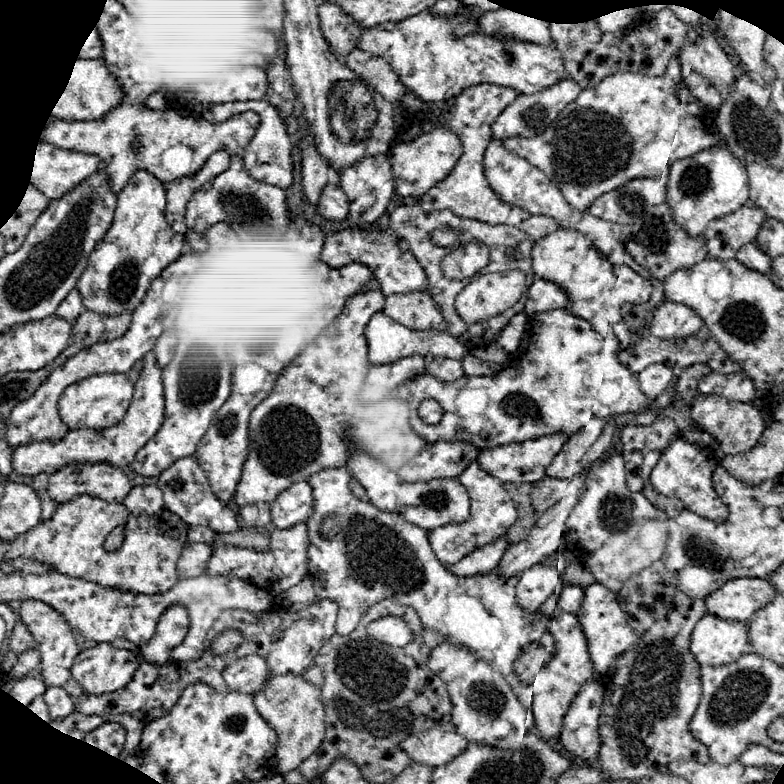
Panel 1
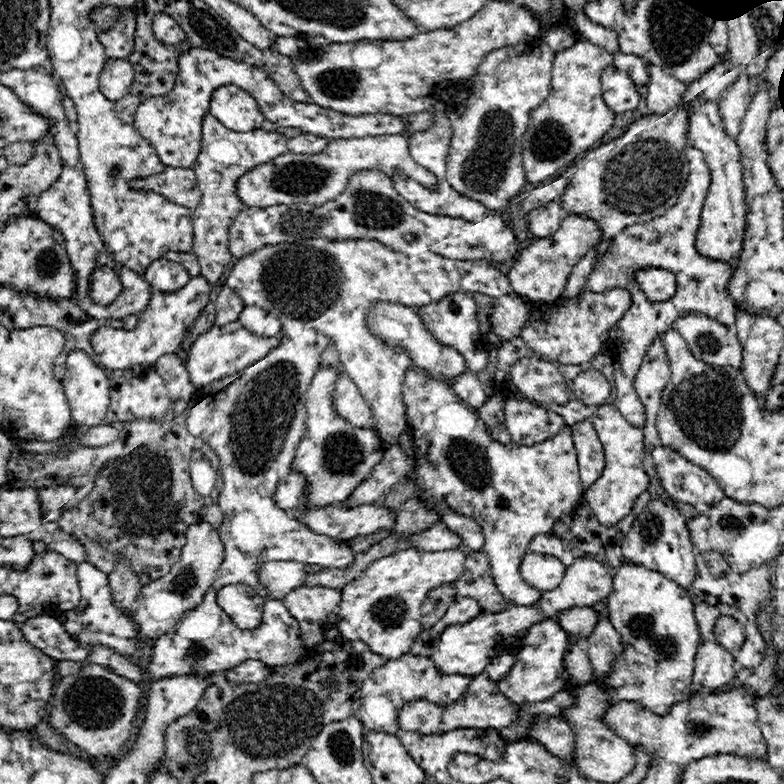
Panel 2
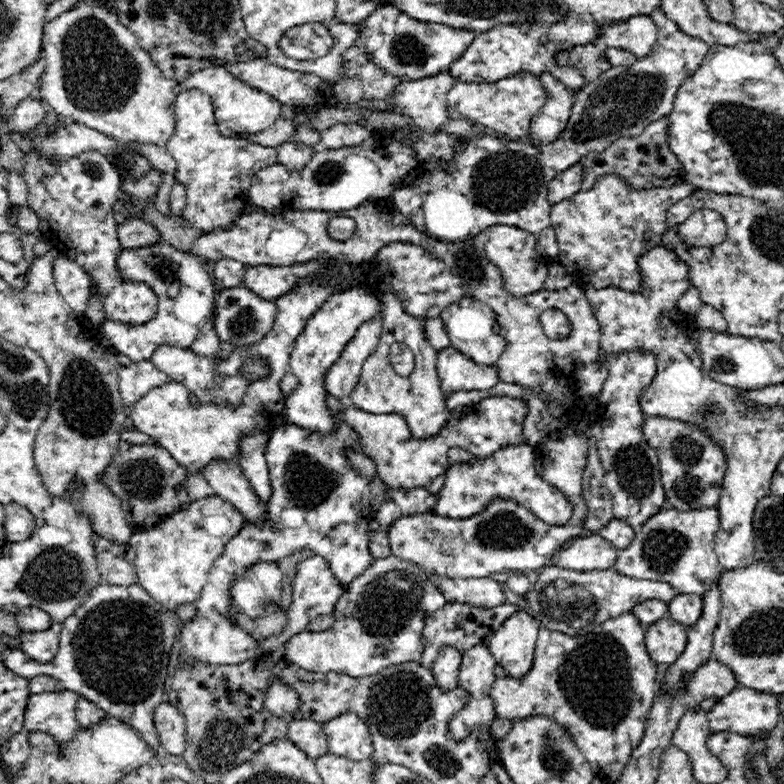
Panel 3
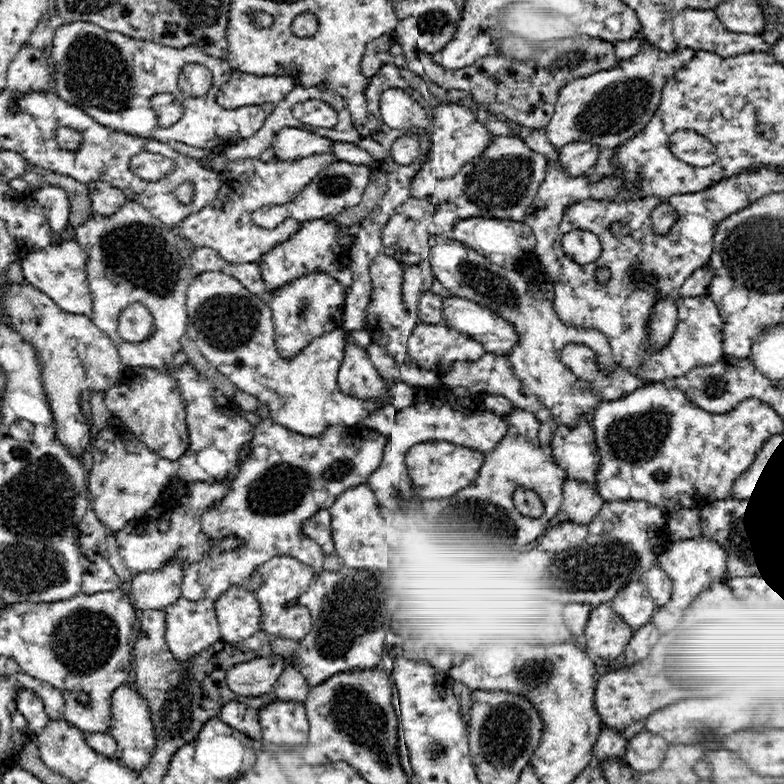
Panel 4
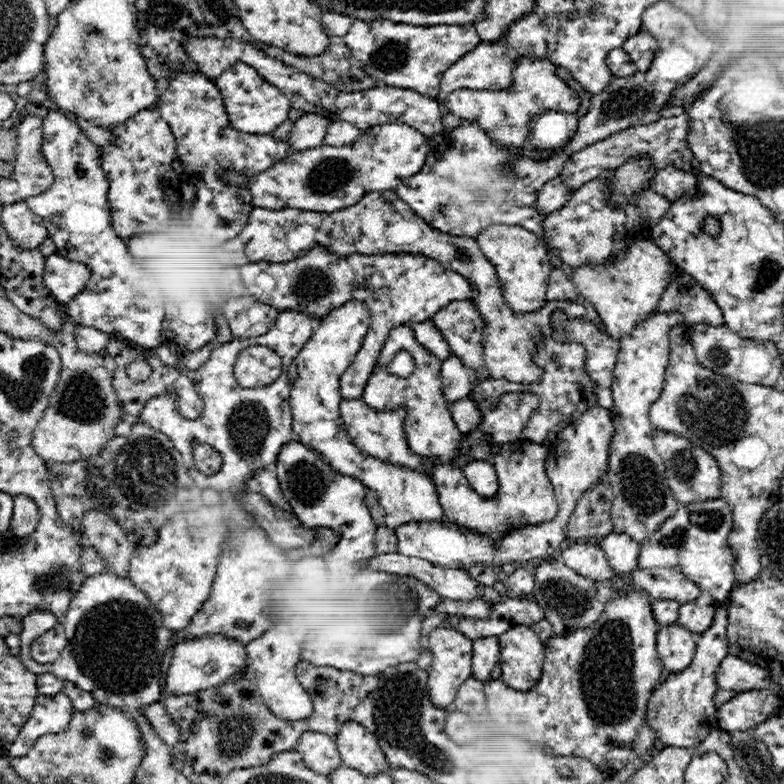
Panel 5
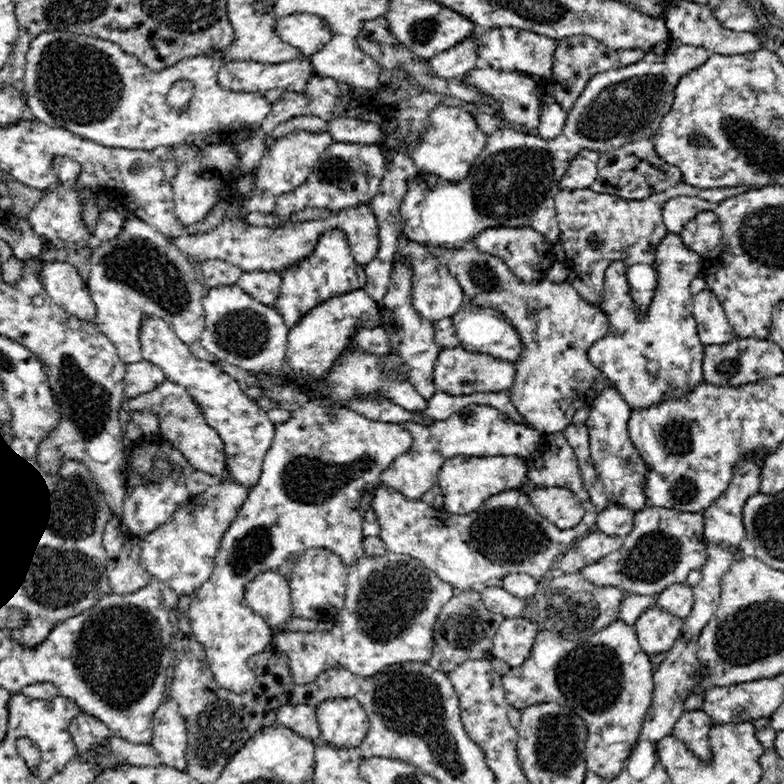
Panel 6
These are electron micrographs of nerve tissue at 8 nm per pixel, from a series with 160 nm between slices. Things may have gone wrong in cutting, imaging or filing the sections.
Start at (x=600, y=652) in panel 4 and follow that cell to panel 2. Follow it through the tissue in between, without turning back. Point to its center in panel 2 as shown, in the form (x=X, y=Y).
(x=716, y=665)

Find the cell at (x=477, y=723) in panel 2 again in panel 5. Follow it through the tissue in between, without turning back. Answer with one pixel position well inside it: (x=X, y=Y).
(x=591, y=703)

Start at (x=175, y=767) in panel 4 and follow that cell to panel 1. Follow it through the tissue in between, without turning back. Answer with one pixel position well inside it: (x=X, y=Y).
(x=742, y=701)

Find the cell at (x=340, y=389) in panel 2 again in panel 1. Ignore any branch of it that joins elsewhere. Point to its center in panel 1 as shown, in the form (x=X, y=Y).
(x=439, y=460)

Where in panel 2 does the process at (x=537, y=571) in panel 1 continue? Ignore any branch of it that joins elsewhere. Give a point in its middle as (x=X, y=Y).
(x=279, y=577)

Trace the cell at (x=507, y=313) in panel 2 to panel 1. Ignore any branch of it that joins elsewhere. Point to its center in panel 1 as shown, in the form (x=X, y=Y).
(x=398, y=272)

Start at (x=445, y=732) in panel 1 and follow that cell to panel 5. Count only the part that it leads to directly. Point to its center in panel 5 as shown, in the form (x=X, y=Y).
(x=116, y=549)

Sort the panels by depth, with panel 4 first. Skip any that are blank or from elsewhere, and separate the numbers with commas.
4, 6, 3, 5, 1, 2

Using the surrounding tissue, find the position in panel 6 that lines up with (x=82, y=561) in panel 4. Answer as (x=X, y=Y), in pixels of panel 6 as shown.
(x=116, y=568)

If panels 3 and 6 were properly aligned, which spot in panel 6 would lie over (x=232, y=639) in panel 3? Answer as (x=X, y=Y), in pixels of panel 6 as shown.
(x=231, y=636)

